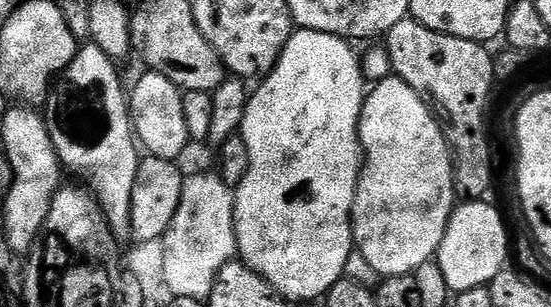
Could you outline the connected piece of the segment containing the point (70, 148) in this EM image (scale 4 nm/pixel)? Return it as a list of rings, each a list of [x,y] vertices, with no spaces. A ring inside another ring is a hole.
[[[93,44],[76,49],[75,59],[52,85],[45,103],[45,117],[53,148],[67,166],[89,187],[116,236],[131,229],[133,180],[141,161],[135,131],[131,128],[129,94],[123,90],[116,59]]]

